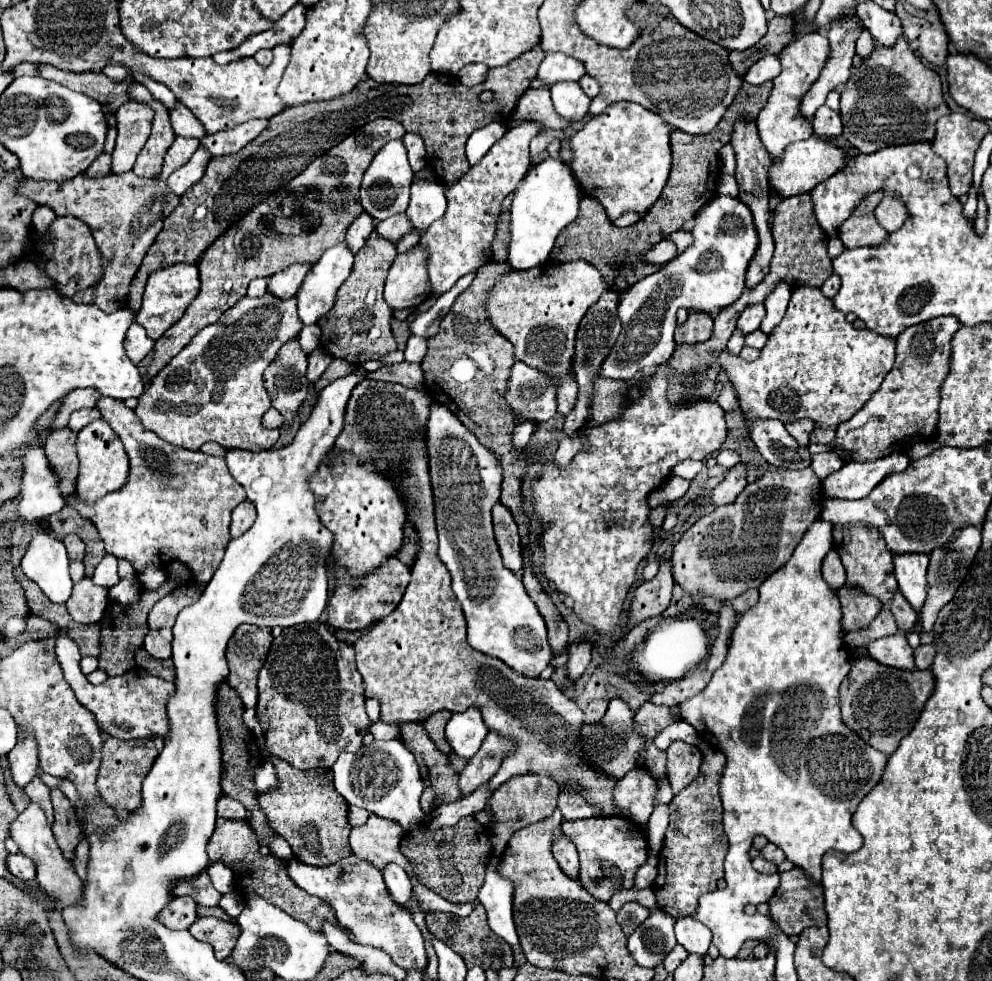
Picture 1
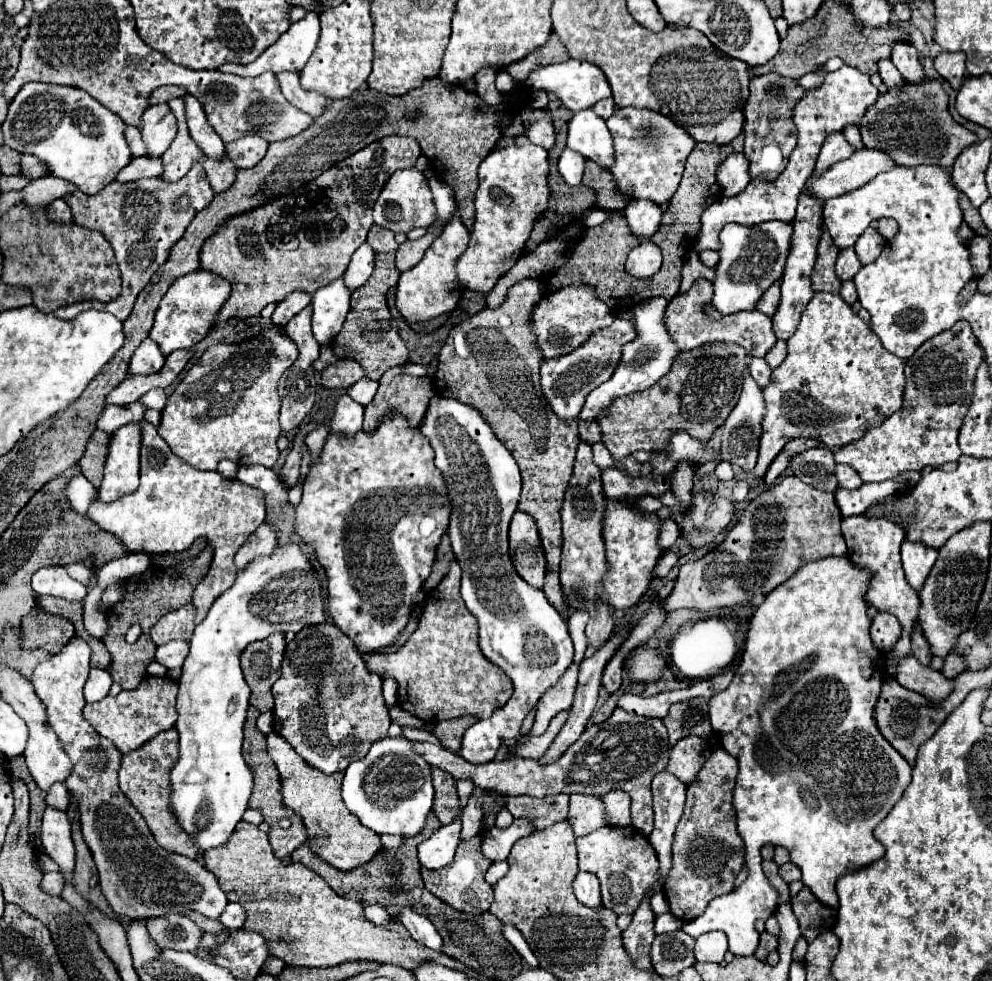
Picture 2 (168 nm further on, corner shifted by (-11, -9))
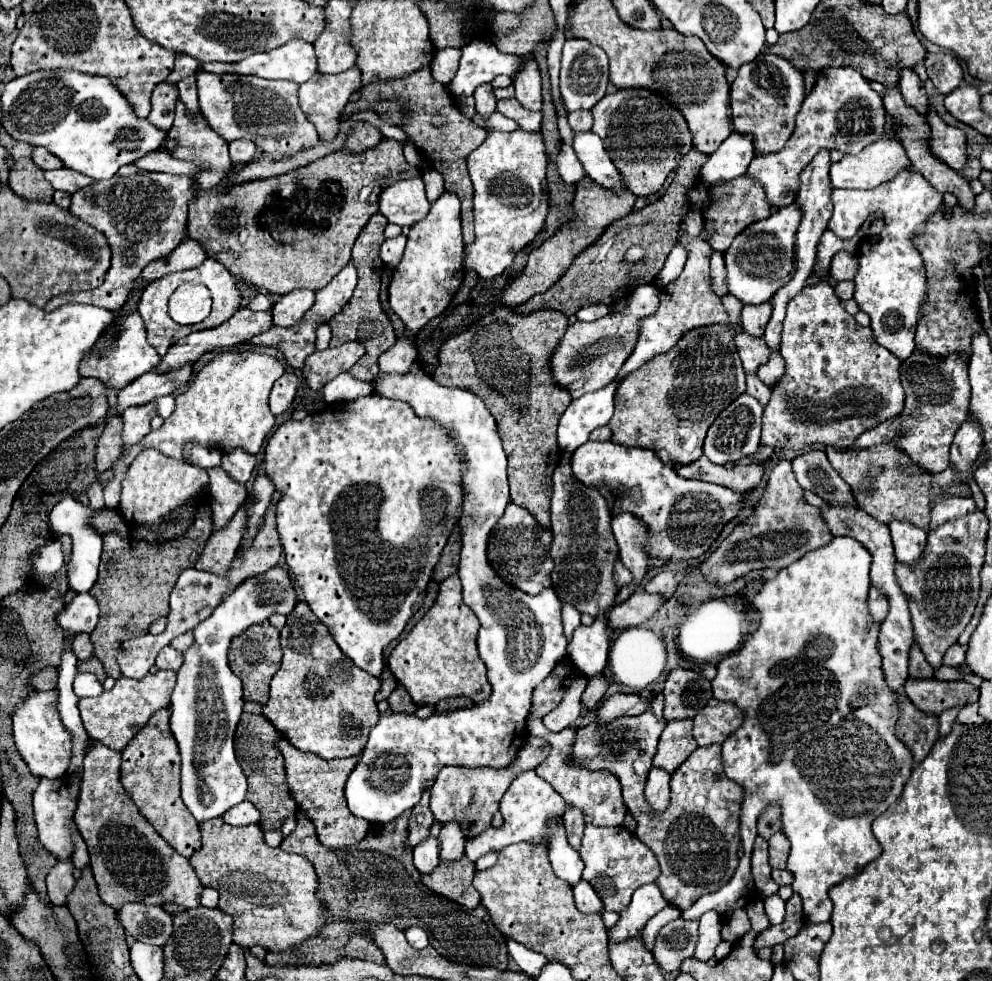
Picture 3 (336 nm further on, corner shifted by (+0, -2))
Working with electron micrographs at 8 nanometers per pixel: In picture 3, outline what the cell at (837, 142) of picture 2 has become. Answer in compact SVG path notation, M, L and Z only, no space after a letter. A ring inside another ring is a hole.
M822 148L814 156L814 160L800 172L800 190L796 194L796 202L800 204L802 218L800 218L800 226L796 230L796 270L794 270L792 280L788 284L784 284L782 288L778 288L774 298L772 298L772 316L770 316L770 322L766 324L766 330L764 330L764 340L770 346L770 350L772 348L778 350L778 346L780 346L780 334L782 334L782 322L784 322L786 306L806 286L806 280L812 276L812 270L814 270L814 264L816 264L818 240L826 232L826 224L832 216L832 202L830 202L832 186L830 186L830 180L828 180L828 168L830 168L830 150Z

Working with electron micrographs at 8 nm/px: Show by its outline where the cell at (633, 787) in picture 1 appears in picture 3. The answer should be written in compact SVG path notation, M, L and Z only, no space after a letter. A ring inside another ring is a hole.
M564 728L562 732L556 732L556 738L552 738L552 752L544 764L536 768L536 774L544 778L552 788L568 802L578 806L584 812L584 820L596 826L622 826L626 818L626 804L622 800L620 782L610 772L588 772L574 768L568 764L570 746L574 742L574 728Z

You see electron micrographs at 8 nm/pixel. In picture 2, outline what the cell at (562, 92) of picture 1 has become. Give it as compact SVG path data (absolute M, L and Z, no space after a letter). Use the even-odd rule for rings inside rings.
M593 109L577 111L573 113L573 119L569 121L569 139L567 147L581 153L583 157L599 163L603 169L613 167L613 139L607 131L607 125L601 117L593 113Z

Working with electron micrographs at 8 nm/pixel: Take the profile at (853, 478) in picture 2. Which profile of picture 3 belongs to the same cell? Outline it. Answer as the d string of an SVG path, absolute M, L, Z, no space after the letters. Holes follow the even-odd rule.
M878 444L876 448L864 450L836 450L828 446L826 454L832 468L852 488L856 506L886 524L890 520L904 520L912 526L928 528L930 474L924 472L918 464L912 464L912 460L902 456L902 452L890 448L890 444Z

